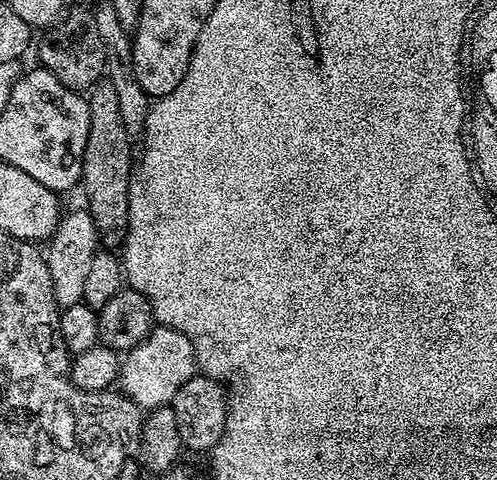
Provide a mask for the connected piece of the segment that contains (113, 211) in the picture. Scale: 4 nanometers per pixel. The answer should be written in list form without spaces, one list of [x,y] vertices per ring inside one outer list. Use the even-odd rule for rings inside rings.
[[[103,79],[89,90],[90,126],[88,127],[88,147],[84,147],[82,160],[81,188],[86,188],[85,208],[90,210],[96,223],[98,240],[107,250],[114,251],[126,240],[128,227],[128,187],[132,172],[130,161],[131,134],[124,127],[120,115],[120,102],[116,87],[109,79]]]

